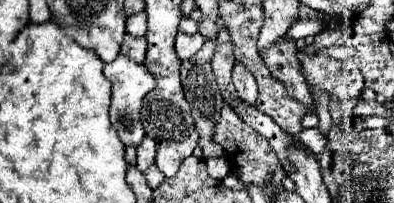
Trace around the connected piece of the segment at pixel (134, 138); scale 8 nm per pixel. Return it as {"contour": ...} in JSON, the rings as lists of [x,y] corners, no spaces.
{"contour":[[[120,54],[114,62],[104,64],[104,76],[110,80],[112,84],[112,102],[110,102],[110,120],[118,130],[118,136],[124,144],[134,144],[138,146],[138,142],[142,142],[144,138],[144,128],[140,122],[140,106],[142,106],[142,98],[154,90],[154,76],[146,70],[144,64],[132,62],[130,58],[126,58],[124,54]]]}

